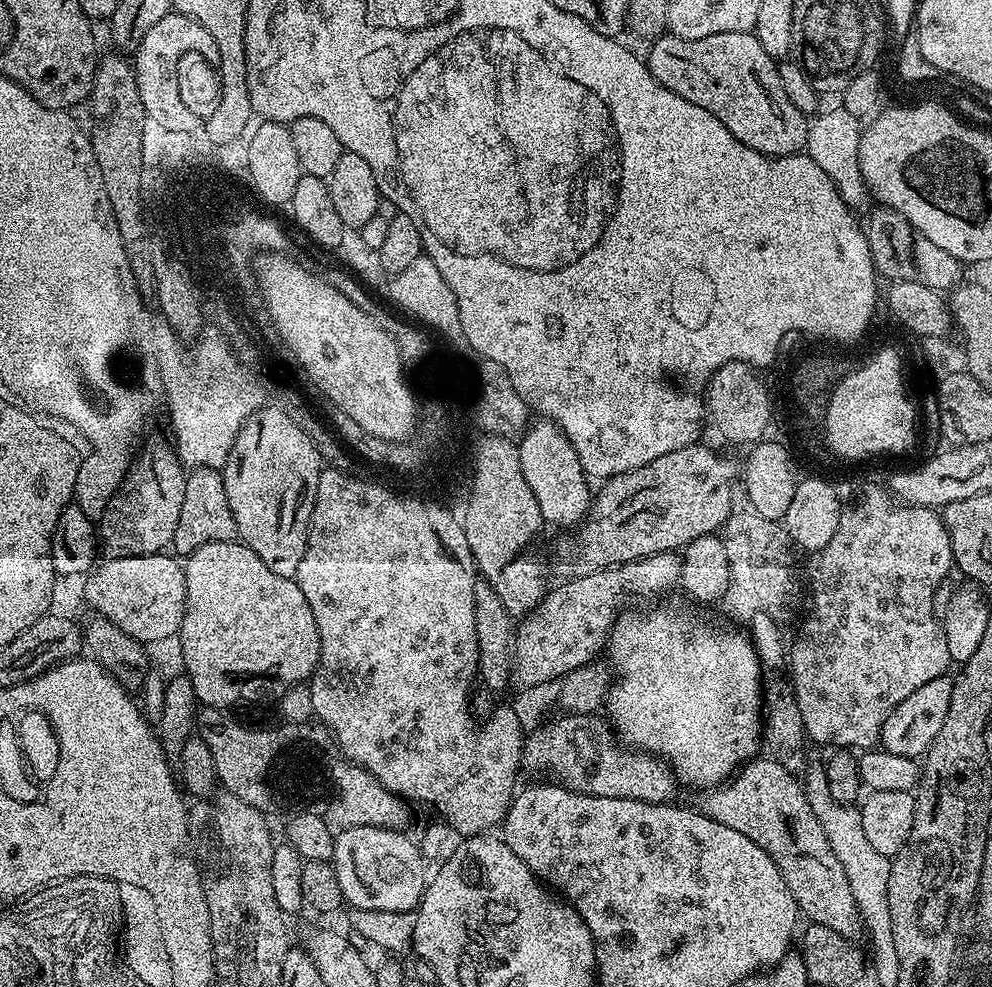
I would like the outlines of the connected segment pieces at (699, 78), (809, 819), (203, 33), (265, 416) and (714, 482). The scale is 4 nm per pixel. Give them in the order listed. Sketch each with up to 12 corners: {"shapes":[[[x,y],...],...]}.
{"shapes":[[[752,32],[651,41],[648,69],[767,156],[808,143]],[[753,758],[699,811],[778,866],[813,925],[855,941],[860,907],[803,783]],[[181,12],[142,38],[134,71],[144,114],[176,131],[201,127],[178,94],[177,56],[214,38]],[[264,406],[222,471],[237,537],[295,577],[322,471]],[[697,442],[605,479],[561,577],[719,533],[738,464]]]}

